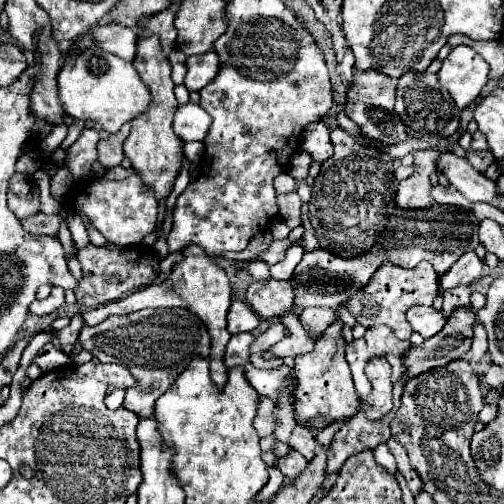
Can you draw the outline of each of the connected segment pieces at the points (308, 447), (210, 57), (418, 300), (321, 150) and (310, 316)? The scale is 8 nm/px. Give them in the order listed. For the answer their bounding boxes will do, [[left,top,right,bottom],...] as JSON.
[[289,426,315,460],[185,52,219,90],[347,262,439,340],[301,120,333,162],[301,308,335,332]]

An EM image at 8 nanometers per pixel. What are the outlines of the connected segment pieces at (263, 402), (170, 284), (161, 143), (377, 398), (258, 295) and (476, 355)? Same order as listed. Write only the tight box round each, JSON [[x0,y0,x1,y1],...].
[[253,396,275,438],[83,246,231,388],[125,36,183,200],[366,358,391,420],[247,278,299,318],[471,320,487,366]]

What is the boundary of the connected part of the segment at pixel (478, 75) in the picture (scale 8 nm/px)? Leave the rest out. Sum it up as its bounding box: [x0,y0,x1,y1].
[437,46,487,110]

